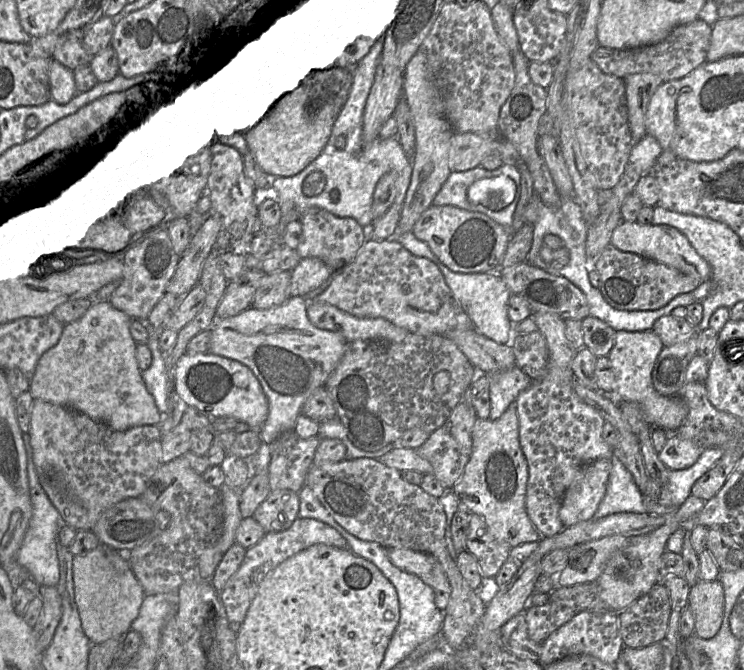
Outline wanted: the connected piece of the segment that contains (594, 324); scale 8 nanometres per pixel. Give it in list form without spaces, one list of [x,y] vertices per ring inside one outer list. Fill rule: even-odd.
[[[591,315],[582,320],[582,330],[585,347],[596,357],[608,356],[615,344],[616,331]]]

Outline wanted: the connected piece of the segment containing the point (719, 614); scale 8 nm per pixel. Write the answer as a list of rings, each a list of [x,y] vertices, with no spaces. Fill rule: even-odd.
[[[718,579],[705,581],[700,580],[691,586],[688,606],[695,616],[695,633],[703,638],[710,639],[720,630],[724,615],[724,588]]]

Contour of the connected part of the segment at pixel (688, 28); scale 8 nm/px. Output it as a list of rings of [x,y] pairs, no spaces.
[[[701,19],[675,27],[661,42],[637,48],[612,49],[599,46],[590,59],[605,74],[624,79],[637,73],[651,73],[666,81],[681,79],[706,61],[712,26]]]

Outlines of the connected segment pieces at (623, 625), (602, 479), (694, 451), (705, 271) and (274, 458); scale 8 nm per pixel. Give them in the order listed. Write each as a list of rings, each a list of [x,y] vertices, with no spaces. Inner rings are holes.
[[[663,582],[618,612],[623,645],[640,648],[662,642],[666,638],[671,615],[671,598]]]
[[[611,459],[596,460],[581,468],[562,499],[559,518],[564,527],[594,518],[606,493],[611,469]]]
[[[668,432],[668,438],[659,459],[670,470],[681,470],[691,467],[700,457],[703,448],[691,440],[683,439],[675,432]]]
[[[622,221],[613,231],[610,243],[623,252],[635,253],[670,266],[701,283],[710,281],[712,270],[709,263],[696,252],[687,237],[672,226]]]
[[[290,431],[270,444],[267,471],[271,492],[283,489],[294,492],[301,490],[320,441],[318,435],[302,439]]]

